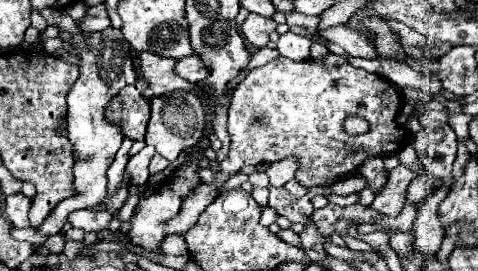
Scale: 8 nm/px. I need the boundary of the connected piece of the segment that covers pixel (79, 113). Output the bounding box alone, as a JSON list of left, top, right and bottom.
[39,28,139,236]

